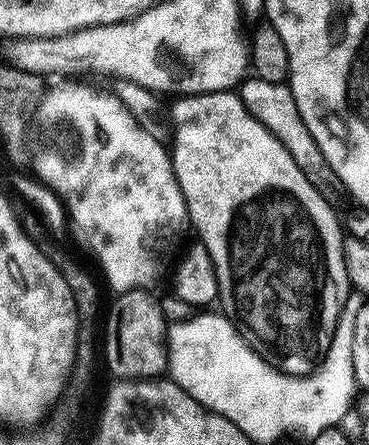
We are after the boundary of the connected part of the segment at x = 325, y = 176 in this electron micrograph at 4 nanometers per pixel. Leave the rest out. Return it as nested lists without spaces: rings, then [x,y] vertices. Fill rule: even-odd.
[[[249,77],[240,84],[239,98],[241,104],[291,153],[291,161],[299,165],[299,169],[317,187],[317,191],[334,209],[341,209],[346,206],[346,189],[339,181],[335,169],[327,165],[327,157],[323,157],[323,149],[315,145],[315,137],[311,137],[311,129],[303,122],[303,116],[299,114],[299,105],[295,105],[295,97],[291,93],[288,82],[276,83],[275,81],[263,81],[256,77]],[[346,199],[346,203],[345,203]],[[342,206],[342,207],[341,207]]]

